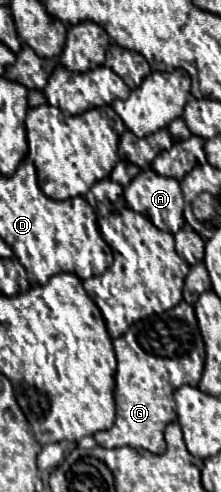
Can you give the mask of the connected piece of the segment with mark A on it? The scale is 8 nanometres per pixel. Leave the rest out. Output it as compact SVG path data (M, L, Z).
M151 168L141 170L131 180L131 184L125 186L125 202L127 202L127 206L131 210L135 210L139 214L145 214L159 230L165 230L165 232L175 234L185 224L185 220L183 220L183 194L181 194L179 182L175 178L159 176Z

